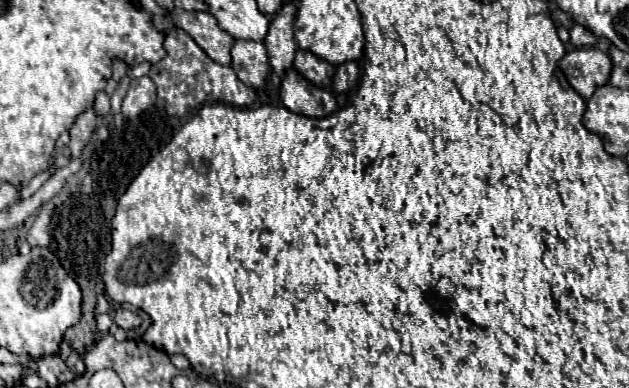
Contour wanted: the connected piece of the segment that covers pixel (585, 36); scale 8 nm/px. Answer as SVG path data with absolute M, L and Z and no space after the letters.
M574 25L570 29L570 41L574 47L592 47L592 45L596 45L598 39L588 29L584 29L582 25Z

